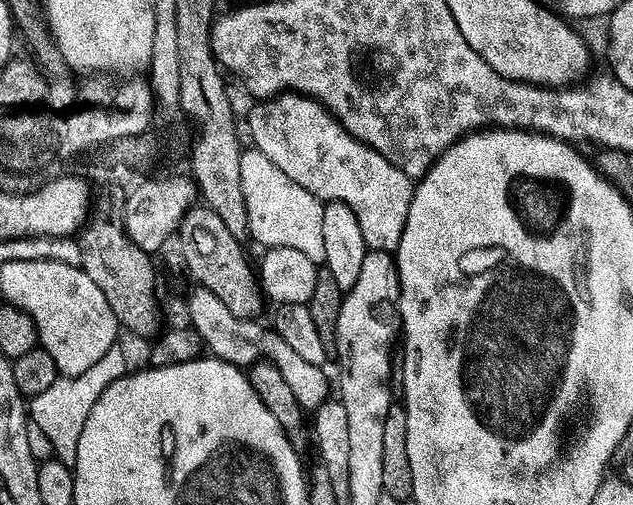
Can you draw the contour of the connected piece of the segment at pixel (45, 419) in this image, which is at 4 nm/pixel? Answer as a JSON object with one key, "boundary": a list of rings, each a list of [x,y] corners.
{"boundary":[[[121,346],[107,350],[106,356],[87,374],[78,376],[62,376],[44,394],[32,397],[31,423],[39,426],[39,430],[47,433],[53,447],[54,457],[70,466],[76,465],[79,454],[79,438],[83,438],[83,430],[87,426],[87,418],[91,418],[91,410],[95,410],[95,402],[103,398],[103,394],[115,382],[119,382],[127,374],[125,368],[125,352]]]}

